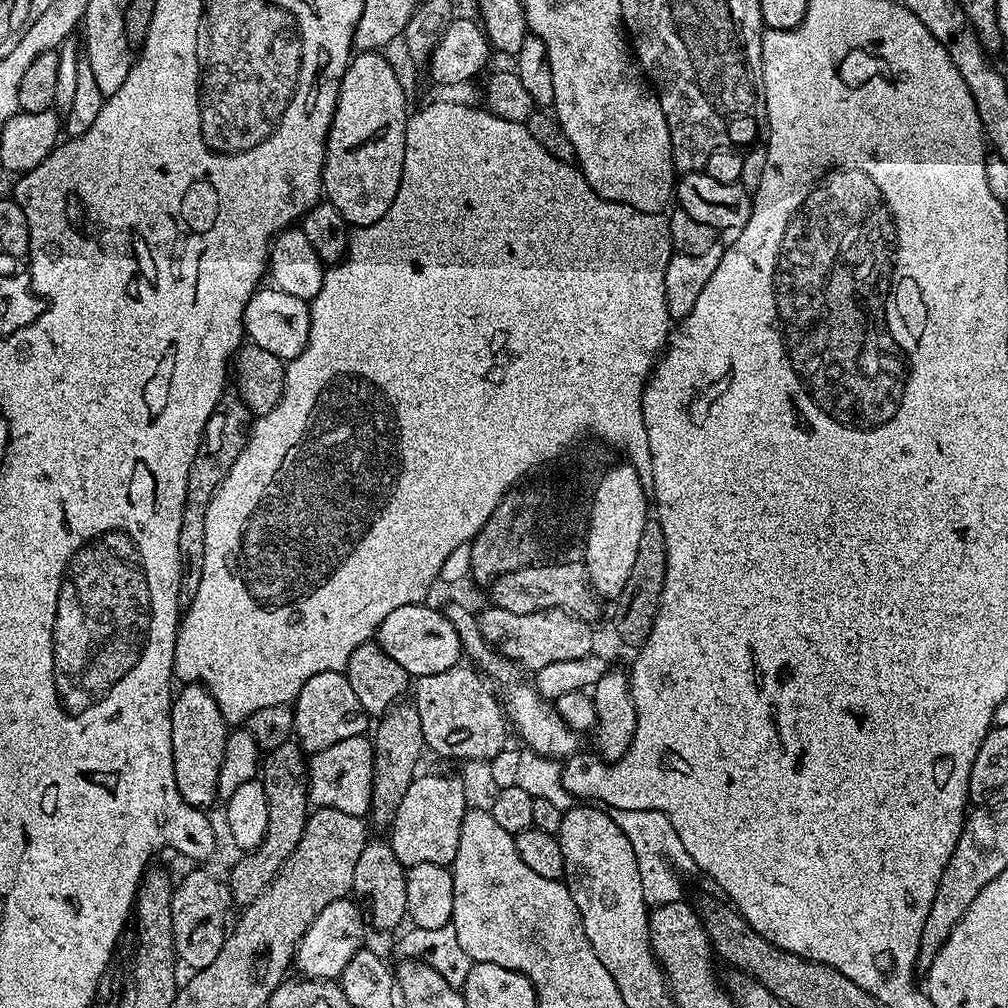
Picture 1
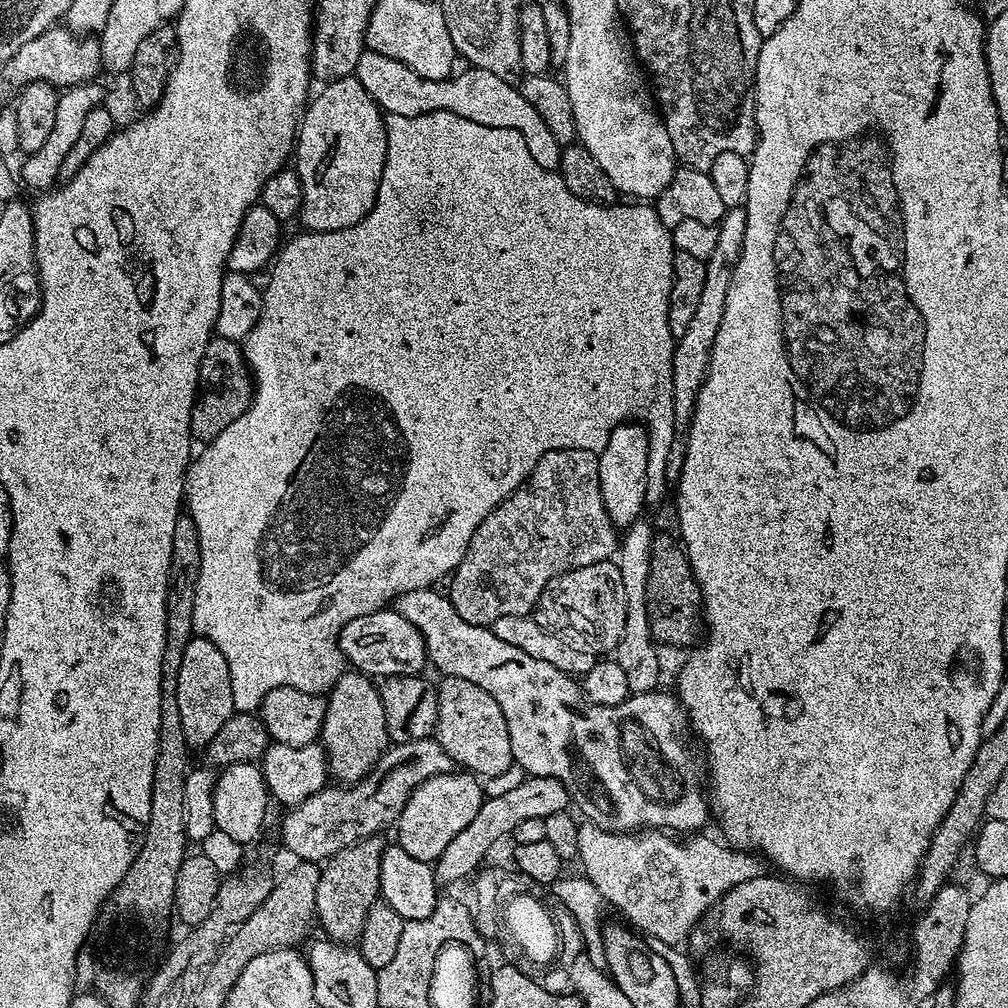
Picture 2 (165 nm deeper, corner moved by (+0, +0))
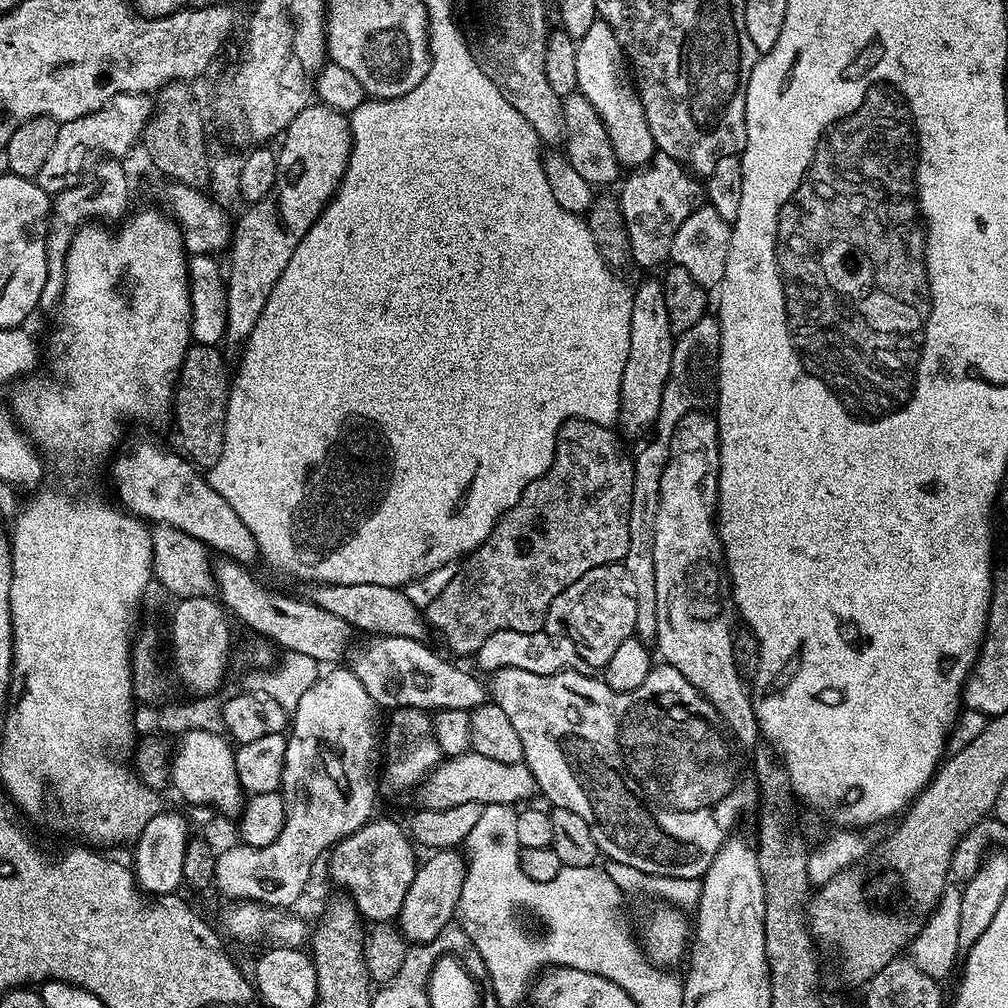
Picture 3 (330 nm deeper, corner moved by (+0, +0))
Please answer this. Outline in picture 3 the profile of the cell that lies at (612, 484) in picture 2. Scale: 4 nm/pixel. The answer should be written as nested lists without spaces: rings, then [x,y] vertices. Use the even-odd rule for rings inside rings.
[[[659,279],[644,280],[635,285],[632,293],[632,313],[630,314],[630,354],[626,354],[626,370],[622,370],[622,390],[620,391],[619,427],[624,427],[623,435],[640,436],[651,429],[658,418],[658,410],[662,406],[662,390],[666,386],[666,378],[670,374],[672,361],[672,345],[674,333],[670,326],[670,314],[666,314],[666,294],[663,283]]]

